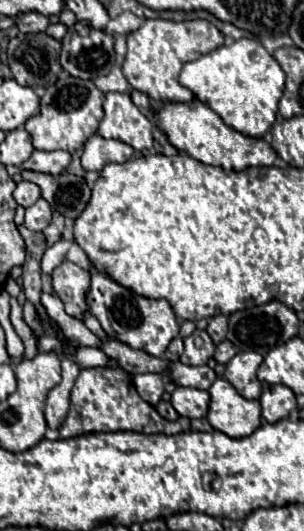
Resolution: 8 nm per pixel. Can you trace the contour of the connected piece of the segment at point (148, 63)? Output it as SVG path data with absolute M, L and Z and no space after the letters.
M144 20L144 24L128 36L128 52L122 64L122 72L134 90L148 94L154 102L194 100L194 94L178 82L180 70L188 60L196 60L196 56L204 56L204 52L212 52L212 48L220 48L222 44L224 36L220 30L206 20Z

